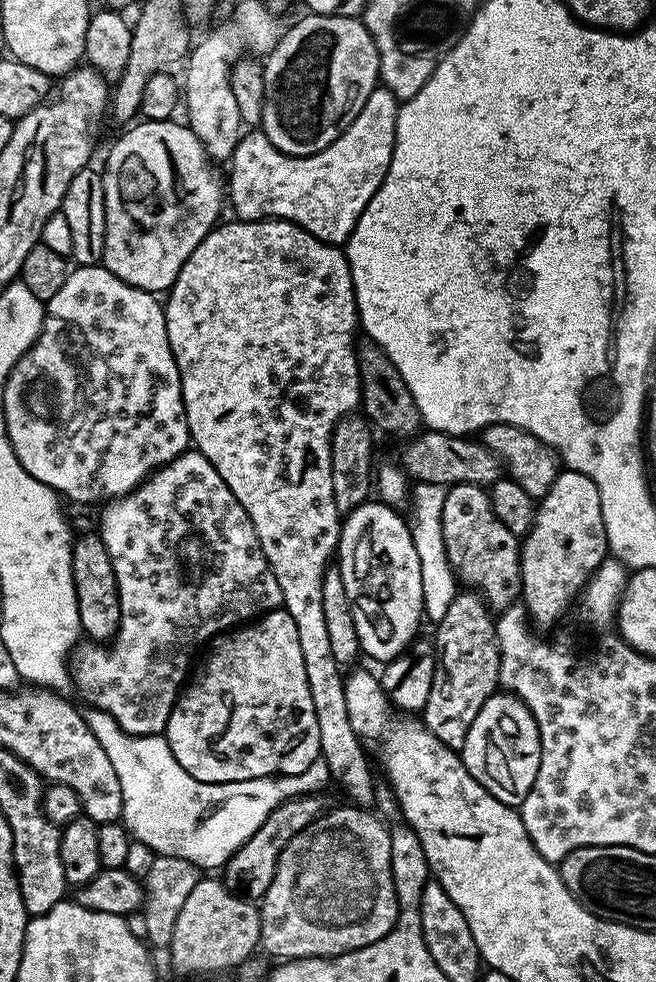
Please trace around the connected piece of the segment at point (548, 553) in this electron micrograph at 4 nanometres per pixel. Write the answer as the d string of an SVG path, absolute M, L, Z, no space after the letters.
M561 471L551 490L539 497L536 518L520 546L520 591L529 617L539 625L554 623L564 611L565 615L608 555L598 486L586 474Z

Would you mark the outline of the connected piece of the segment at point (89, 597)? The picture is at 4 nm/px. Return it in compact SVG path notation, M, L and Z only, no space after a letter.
M97 533L86 534L73 543L72 573L74 574L74 590L78 602L78 618L83 635L92 642L111 641L120 625L118 582L113 573L109 552Z

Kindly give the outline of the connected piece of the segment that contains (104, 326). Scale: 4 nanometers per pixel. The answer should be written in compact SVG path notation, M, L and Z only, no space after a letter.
M100 264L73 267L62 283L62 288L46 301L44 324L40 327L39 338L32 344L32 349L12 367L6 378L6 386L2 389L3 396L5 395L2 408L6 412L7 438L10 446L14 446L19 467L57 494L63 493L64 484L88 484L88 492L73 494L72 500L76 504L99 505L101 502L114 500L117 496L125 496L127 492L133 492L147 476L157 472L163 464L168 464L189 451L188 419L182 398L180 371L170 350L170 338L166 334L164 304L156 300L159 299L153 293L130 287L122 282L122 278L110 274L110 270Z

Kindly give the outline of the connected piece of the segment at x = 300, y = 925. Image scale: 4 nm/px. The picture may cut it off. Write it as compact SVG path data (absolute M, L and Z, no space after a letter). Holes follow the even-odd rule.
M360 806L347 807L329 807L321 812L314 822L310 822L303 830L293 834L288 839L288 844L280 851L272 884L262 900L262 915L260 917L263 947L272 948L273 954L280 956L276 958L301 960L311 956L341 956L350 950L358 950L362 946L370 946L370 942L378 942L378 938L386 938L386 934L390 934L390 930L396 927L396 919L400 913L400 907L396 901L396 877L394 875L394 854L390 850L390 831L387 827L384 828L383 822L380 821L383 819L379 815L373 814L371 811L365 810ZM283 904L288 907L288 916L279 916L276 913Z

